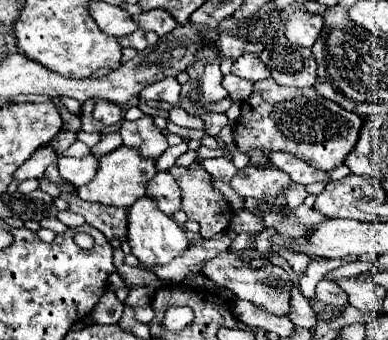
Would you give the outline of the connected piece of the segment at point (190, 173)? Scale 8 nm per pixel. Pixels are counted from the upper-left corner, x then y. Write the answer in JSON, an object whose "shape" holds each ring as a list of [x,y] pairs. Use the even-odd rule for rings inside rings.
{"shape":[[[192,163],[190,167],[174,165],[170,173],[182,189],[182,211],[188,219],[200,223],[200,235],[210,239],[224,231],[232,217],[230,203],[226,203],[224,195],[214,189],[208,171],[202,169],[200,163]]]}

